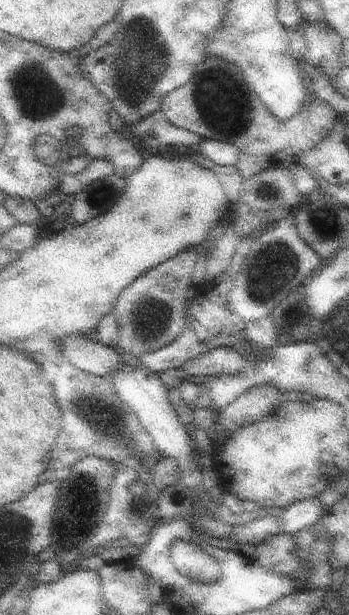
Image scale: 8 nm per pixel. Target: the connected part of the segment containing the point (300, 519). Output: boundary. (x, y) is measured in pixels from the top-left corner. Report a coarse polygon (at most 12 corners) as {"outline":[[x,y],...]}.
{"outline":[[318,497],[294,502],[277,518],[294,535],[317,524]]}

